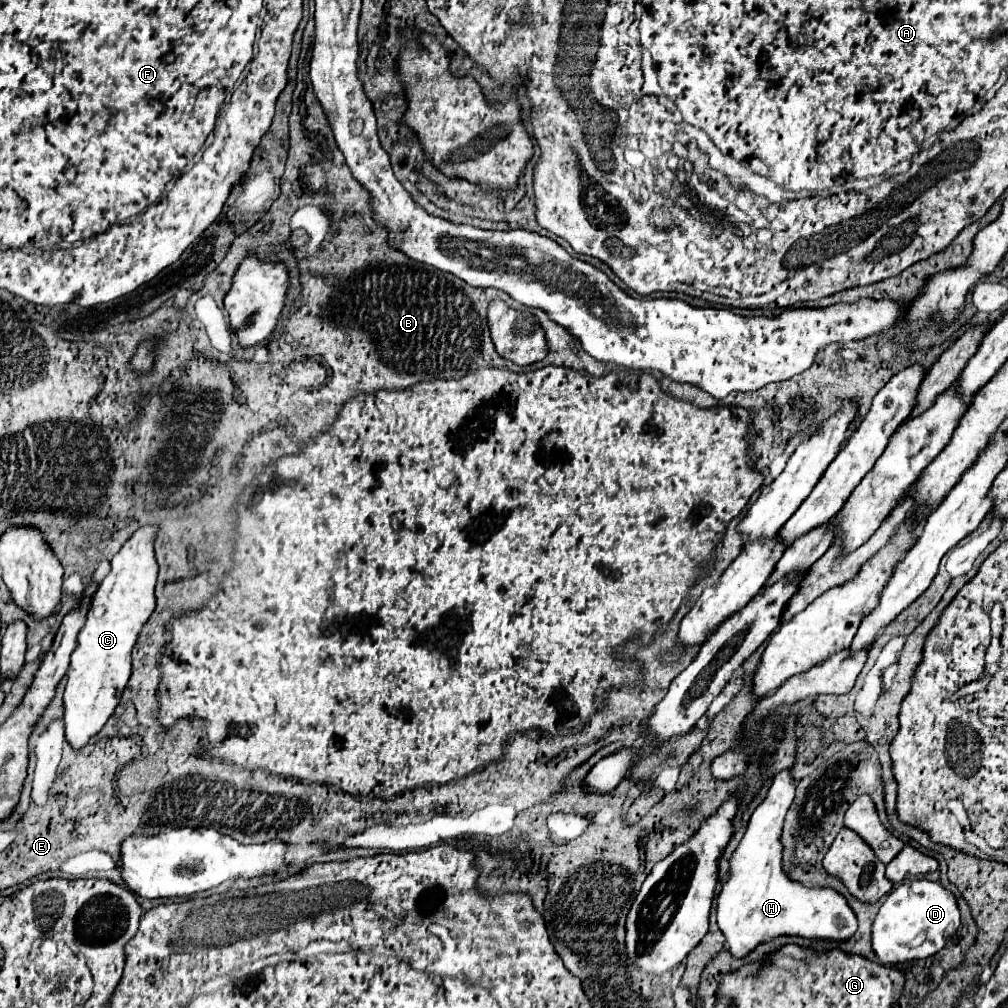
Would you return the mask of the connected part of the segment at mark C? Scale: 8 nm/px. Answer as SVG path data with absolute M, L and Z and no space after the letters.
M140 526L112 558L108 576L100 582L92 596L86 626L78 636L78 646L72 652L68 670L68 686L64 692L64 722L66 740L72 748L82 748L90 736L98 734L120 702L122 690L130 678L130 652L138 632L154 612L154 586L158 564L154 558L158 526Z

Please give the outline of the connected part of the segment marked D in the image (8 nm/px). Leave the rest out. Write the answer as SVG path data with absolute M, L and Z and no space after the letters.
M926 878L906 880L886 896L872 924L872 948L878 960L886 966L928 958L942 950L958 928L960 908L956 896L950 890L946 890L940 882Z

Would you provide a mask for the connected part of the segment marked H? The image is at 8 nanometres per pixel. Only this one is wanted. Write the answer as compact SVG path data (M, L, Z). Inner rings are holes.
M790 770L774 776L766 800L754 810L746 832L730 858L728 880L718 894L718 928L726 936L726 946L736 958L746 956L760 942L780 934L794 934L822 940L848 940L856 932L856 914L846 898L834 888L810 888L788 880L782 870L782 856L772 848L782 848L784 816L796 796Z

